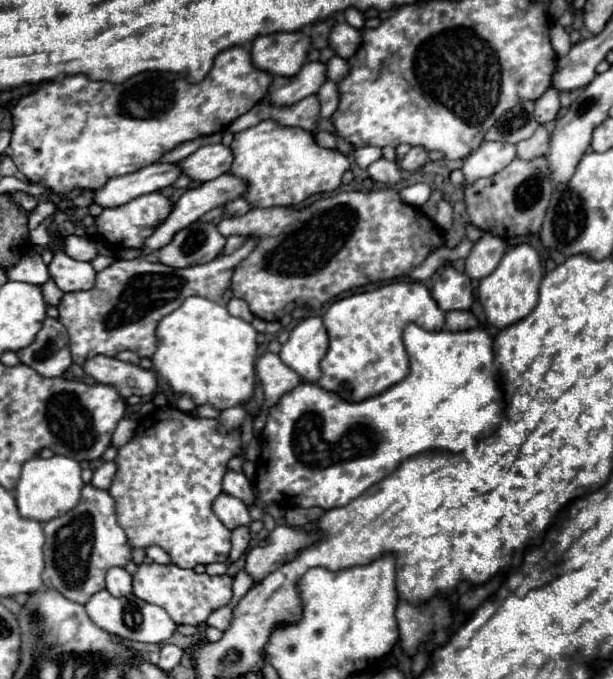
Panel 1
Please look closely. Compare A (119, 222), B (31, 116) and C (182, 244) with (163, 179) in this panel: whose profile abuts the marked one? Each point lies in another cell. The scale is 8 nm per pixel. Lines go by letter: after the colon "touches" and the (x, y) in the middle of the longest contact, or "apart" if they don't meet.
A: touches (133, 198)
B: touches (126, 174)
C: apart

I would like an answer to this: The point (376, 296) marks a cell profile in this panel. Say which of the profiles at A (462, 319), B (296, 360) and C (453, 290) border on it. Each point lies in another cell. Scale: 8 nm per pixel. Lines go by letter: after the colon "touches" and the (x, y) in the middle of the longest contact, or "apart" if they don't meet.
A: touches (444, 319)
B: touches (327, 348)
C: touches (436, 301)

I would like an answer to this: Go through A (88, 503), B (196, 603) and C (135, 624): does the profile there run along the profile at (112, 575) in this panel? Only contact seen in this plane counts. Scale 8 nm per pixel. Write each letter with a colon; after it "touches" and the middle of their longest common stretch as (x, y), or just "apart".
A: touches (108, 569)
B: touches (131, 584)
C: touches (114, 595)

